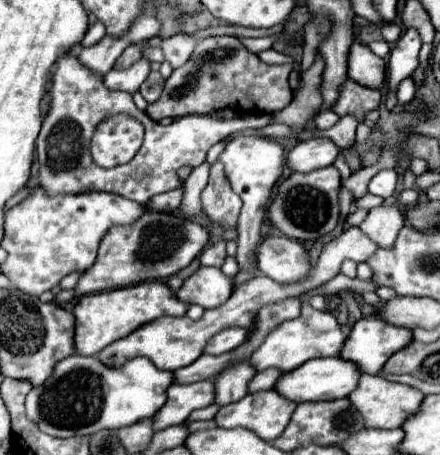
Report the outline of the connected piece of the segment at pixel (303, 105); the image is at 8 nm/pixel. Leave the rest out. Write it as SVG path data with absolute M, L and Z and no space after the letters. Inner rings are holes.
M317 52L311 68L301 74L303 84L297 90L293 102L273 114L275 124L285 124L289 128L299 128L299 130L305 128L307 120L311 116L315 116L323 104L323 96L319 94L321 92L321 74L323 74L323 60L321 60L321 54Z

